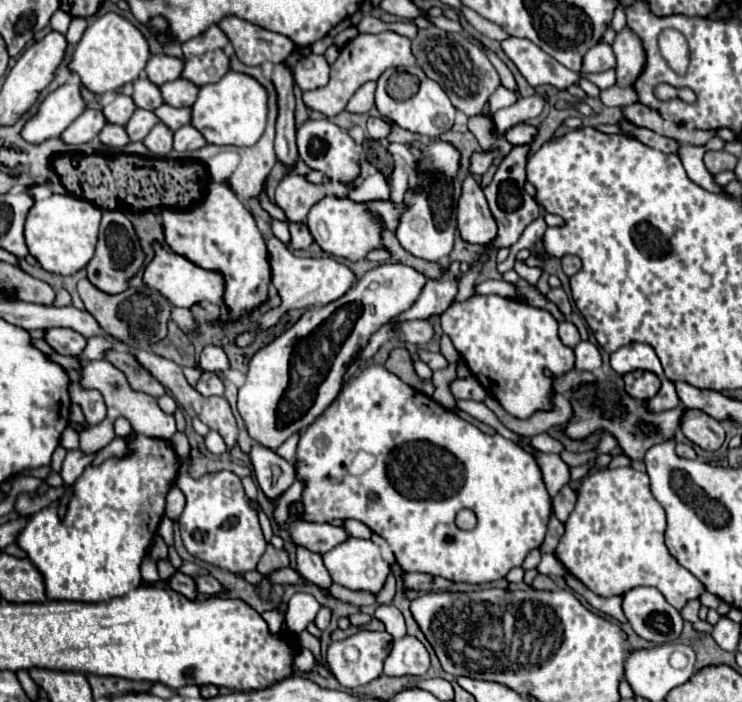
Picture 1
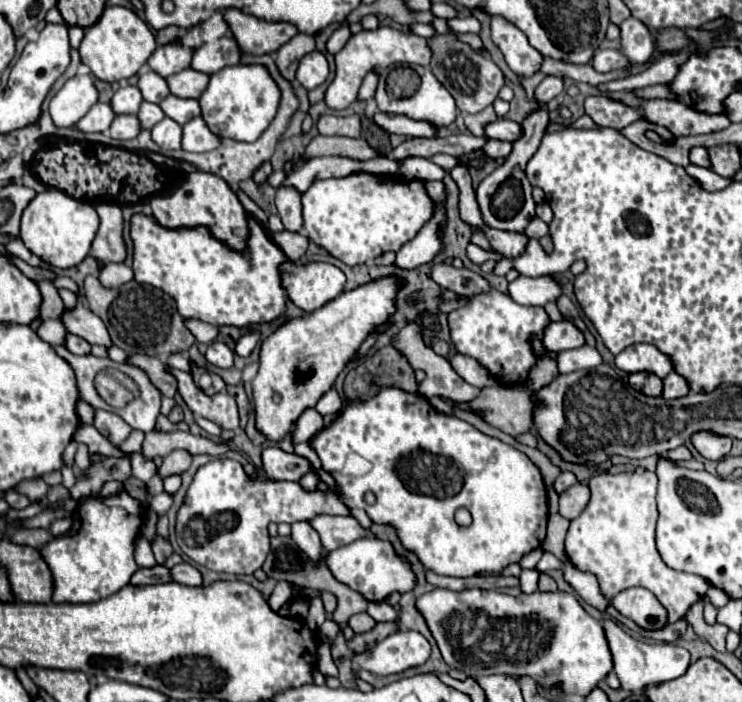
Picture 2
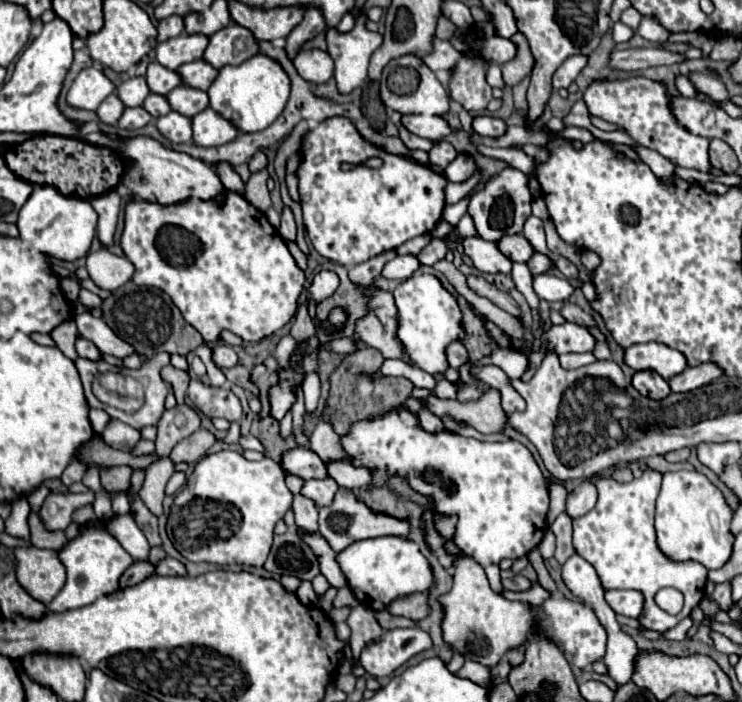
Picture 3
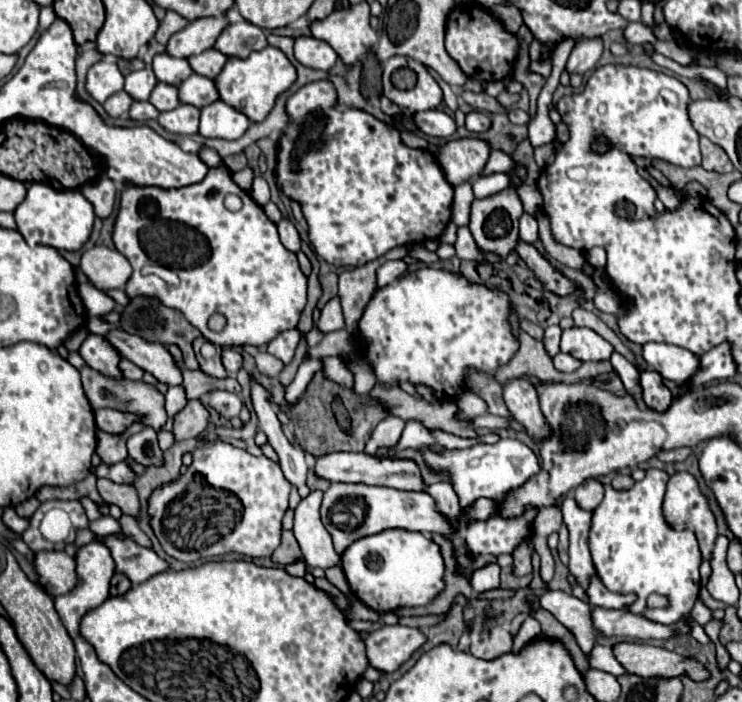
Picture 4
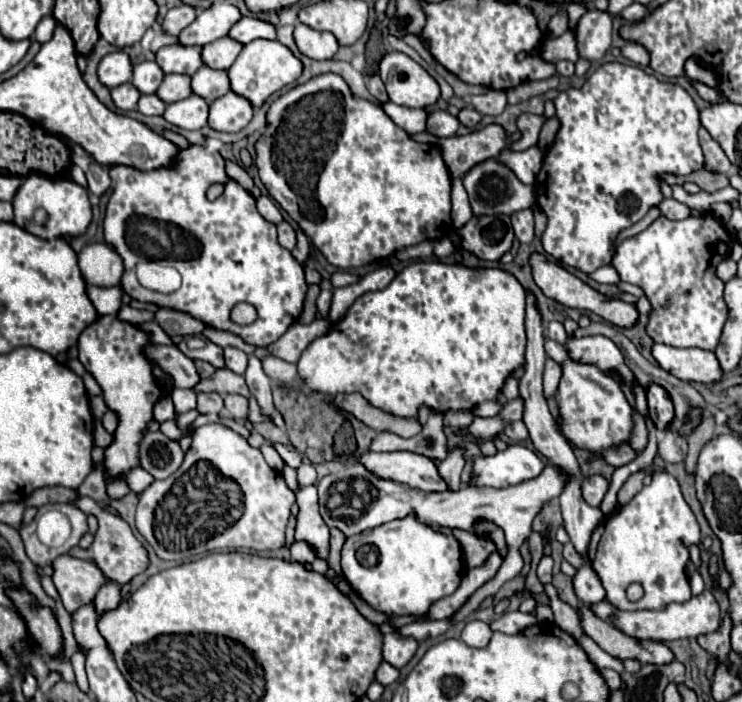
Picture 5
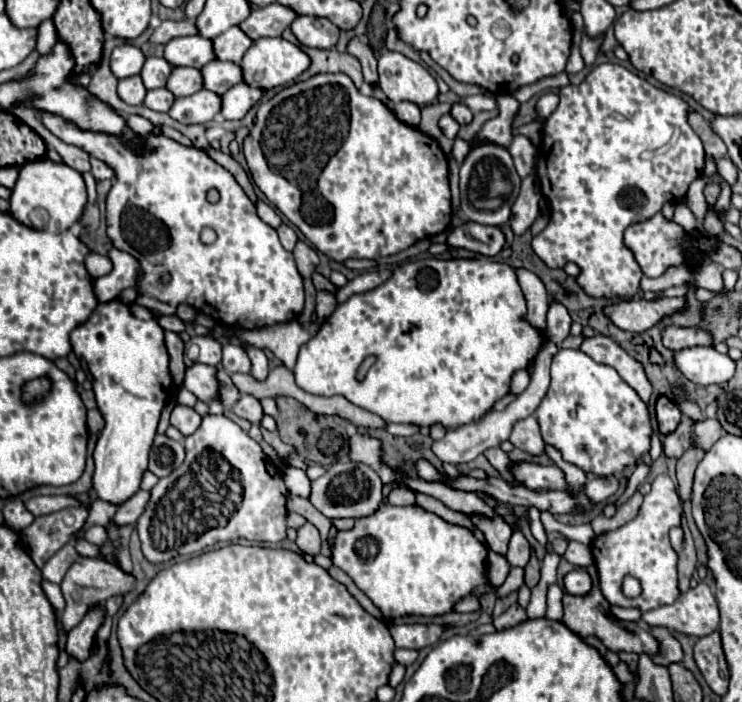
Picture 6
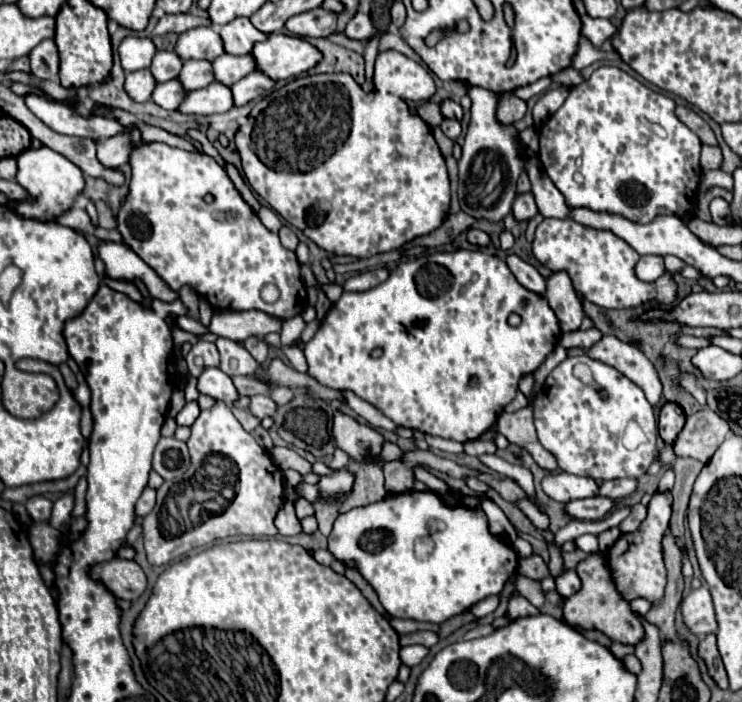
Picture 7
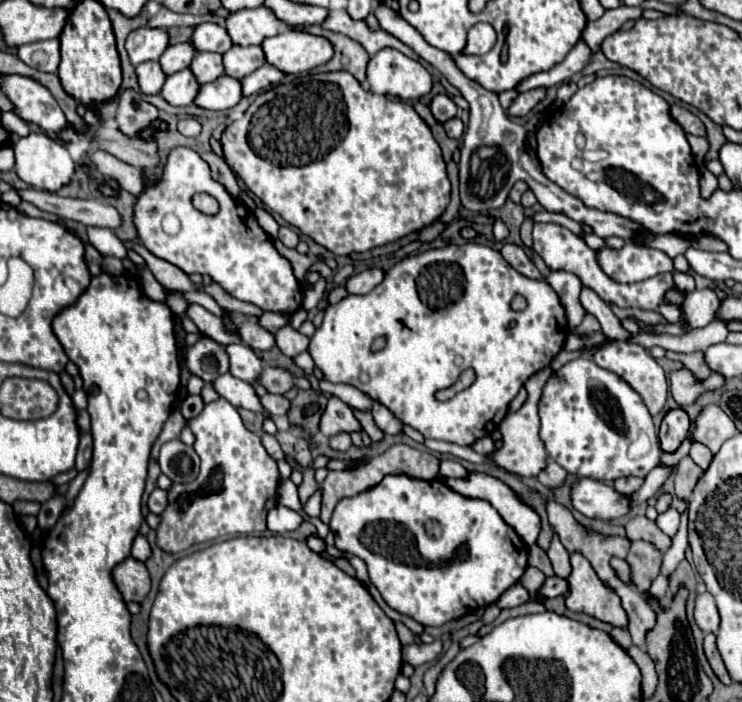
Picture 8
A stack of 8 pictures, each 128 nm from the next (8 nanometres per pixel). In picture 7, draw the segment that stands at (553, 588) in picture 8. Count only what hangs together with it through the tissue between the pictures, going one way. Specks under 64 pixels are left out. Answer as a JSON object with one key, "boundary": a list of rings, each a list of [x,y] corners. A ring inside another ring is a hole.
{"boundary":[[[568,570],[568,572],[564,572],[564,574],[560,574],[556,578],[556,590],[564,598],[576,594],[580,588],[582,588],[582,582],[580,582],[580,578],[578,578],[578,574],[574,570]]]}

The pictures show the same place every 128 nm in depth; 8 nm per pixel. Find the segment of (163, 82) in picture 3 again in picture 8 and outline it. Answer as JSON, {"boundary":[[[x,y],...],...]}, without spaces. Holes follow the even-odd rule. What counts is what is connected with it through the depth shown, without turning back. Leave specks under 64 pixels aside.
{"boundary":[[[200,24],[200,26],[196,26],[192,36],[190,36],[190,42],[192,42],[196,52],[224,54],[232,46],[230,36],[218,24]]]}

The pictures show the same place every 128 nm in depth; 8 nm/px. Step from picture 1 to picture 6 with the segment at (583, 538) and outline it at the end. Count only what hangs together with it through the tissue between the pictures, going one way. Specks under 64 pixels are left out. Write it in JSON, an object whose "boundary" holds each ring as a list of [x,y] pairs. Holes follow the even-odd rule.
{"boundary":[[[660,474],[654,478],[652,490],[644,494],[644,502],[638,514],[630,522],[626,522],[624,526],[612,532],[594,536],[590,550],[594,556],[600,590],[610,604],[624,606],[624,608],[638,608],[646,612],[646,610],[654,610],[658,606],[670,604],[680,596],[678,574],[676,574],[678,554],[670,546],[668,532],[670,528],[680,526],[682,514],[684,514],[682,502],[680,502],[680,496],[676,492],[672,478],[668,474]],[[628,574],[638,578],[642,584],[642,594],[638,598],[622,596],[622,580]]]}

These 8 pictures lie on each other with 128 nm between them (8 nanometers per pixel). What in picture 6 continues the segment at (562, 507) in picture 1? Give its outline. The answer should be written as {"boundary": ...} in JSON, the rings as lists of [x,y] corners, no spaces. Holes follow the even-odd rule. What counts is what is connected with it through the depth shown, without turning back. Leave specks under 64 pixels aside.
{"boundary":[[[592,476],[586,482],[584,494],[592,504],[600,504],[600,502],[606,502],[608,498],[612,498],[618,492],[618,488],[620,488],[620,482],[614,476],[604,476],[604,478]]]}

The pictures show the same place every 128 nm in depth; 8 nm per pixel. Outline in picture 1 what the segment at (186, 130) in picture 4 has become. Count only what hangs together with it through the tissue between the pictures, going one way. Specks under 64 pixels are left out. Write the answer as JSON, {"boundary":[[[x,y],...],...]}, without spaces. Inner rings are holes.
{"boundary":[[[156,124],[150,134],[144,138],[144,146],[158,158],[164,158],[170,150],[172,150],[172,136],[174,132],[172,130],[166,130],[166,126],[162,124]]]}

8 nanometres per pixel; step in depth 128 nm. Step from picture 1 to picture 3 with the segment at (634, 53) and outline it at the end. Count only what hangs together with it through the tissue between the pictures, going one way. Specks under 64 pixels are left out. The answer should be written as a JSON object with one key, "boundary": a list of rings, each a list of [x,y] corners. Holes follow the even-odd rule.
{"boundary":[[[628,8],[628,10],[622,12],[622,18],[620,18],[620,20],[636,32],[636,30],[638,30],[638,24],[640,24],[640,20],[642,20],[642,16],[640,16],[634,8]]]}

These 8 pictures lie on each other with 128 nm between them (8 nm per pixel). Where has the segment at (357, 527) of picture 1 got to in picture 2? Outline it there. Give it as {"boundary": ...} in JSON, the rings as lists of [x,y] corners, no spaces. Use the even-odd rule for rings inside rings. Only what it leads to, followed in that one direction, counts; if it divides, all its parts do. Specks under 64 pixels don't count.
{"boundary":[[[216,458],[198,468],[178,512],[176,536],[182,552],[194,562],[226,574],[252,574],[262,568],[270,552],[270,522],[302,522],[318,514],[350,516],[332,492],[306,492],[298,482],[266,482],[262,474],[248,480],[236,460]]]}

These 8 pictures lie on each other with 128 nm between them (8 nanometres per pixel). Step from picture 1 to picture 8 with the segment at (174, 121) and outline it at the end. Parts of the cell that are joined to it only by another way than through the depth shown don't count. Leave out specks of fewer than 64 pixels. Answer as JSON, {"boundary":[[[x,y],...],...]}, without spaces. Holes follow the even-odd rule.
{"boundary":[[[232,46],[226,54],[222,54],[222,64],[226,76],[242,80],[244,76],[264,66],[266,58],[260,46]]]}

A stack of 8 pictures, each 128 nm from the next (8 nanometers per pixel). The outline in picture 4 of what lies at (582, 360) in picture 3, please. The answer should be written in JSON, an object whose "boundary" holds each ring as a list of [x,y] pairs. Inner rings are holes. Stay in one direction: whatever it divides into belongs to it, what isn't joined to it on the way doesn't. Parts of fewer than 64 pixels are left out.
{"boundary":[[[560,352],[560,354],[554,356],[554,368],[556,368],[556,370],[574,372],[574,370],[578,370],[582,364],[584,364],[582,360],[578,360],[578,358],[570,356],[570,354],[562,354],[562,352]]]}

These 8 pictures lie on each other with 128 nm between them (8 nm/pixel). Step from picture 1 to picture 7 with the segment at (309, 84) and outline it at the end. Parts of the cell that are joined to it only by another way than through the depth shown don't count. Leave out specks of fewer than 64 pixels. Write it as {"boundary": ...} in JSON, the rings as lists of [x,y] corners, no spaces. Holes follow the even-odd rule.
{"boundary":[[[314,8],[290,18],[286,22],[286,28],[300,38],[328,38],[336,32],[336,14]]]}

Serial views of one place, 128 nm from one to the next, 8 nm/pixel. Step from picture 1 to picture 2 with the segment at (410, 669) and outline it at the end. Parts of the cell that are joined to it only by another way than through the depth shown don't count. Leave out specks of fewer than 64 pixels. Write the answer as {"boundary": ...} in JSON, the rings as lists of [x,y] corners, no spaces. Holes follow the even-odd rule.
{"boundary":[[[398,630],[378,642],[374,650],[370,650],[370,658],[354,658],[364,670],[388,676],[400,674],[408,668],[422,666],[430,658],[430,644],[420,632]]]}

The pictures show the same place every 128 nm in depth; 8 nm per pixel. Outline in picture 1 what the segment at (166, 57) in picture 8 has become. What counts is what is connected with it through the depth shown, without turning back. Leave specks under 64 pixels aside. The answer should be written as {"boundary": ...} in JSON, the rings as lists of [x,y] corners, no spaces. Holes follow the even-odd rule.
{"boundary":[[[116,94],[116,98],[108,106],[102,108],[102,114],[108,124],[124,126],[130,120],[130,116],[134,114],[134,110],[136,110],[136,106],[134,106],[134,102],[130,102],[130,96]]]}

